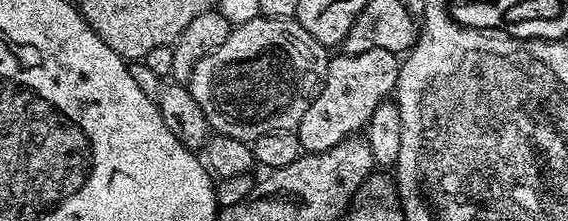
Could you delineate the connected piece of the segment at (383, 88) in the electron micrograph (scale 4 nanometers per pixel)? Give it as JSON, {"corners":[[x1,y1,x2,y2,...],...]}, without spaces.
{"corners":[[376,49,359,55,342,52,340,56,330,56,319,95,297,124,295,132,304,152,322,153,360,134,379,103,394,96,401,70,398,54]]}

